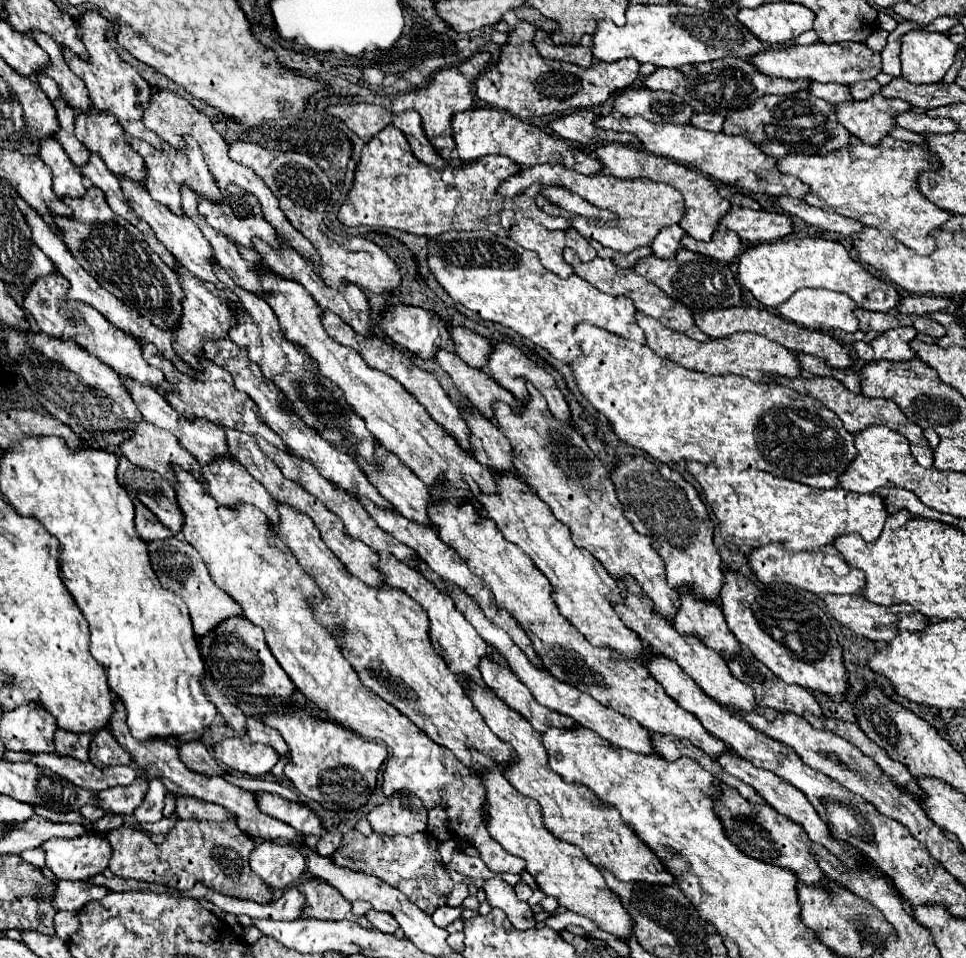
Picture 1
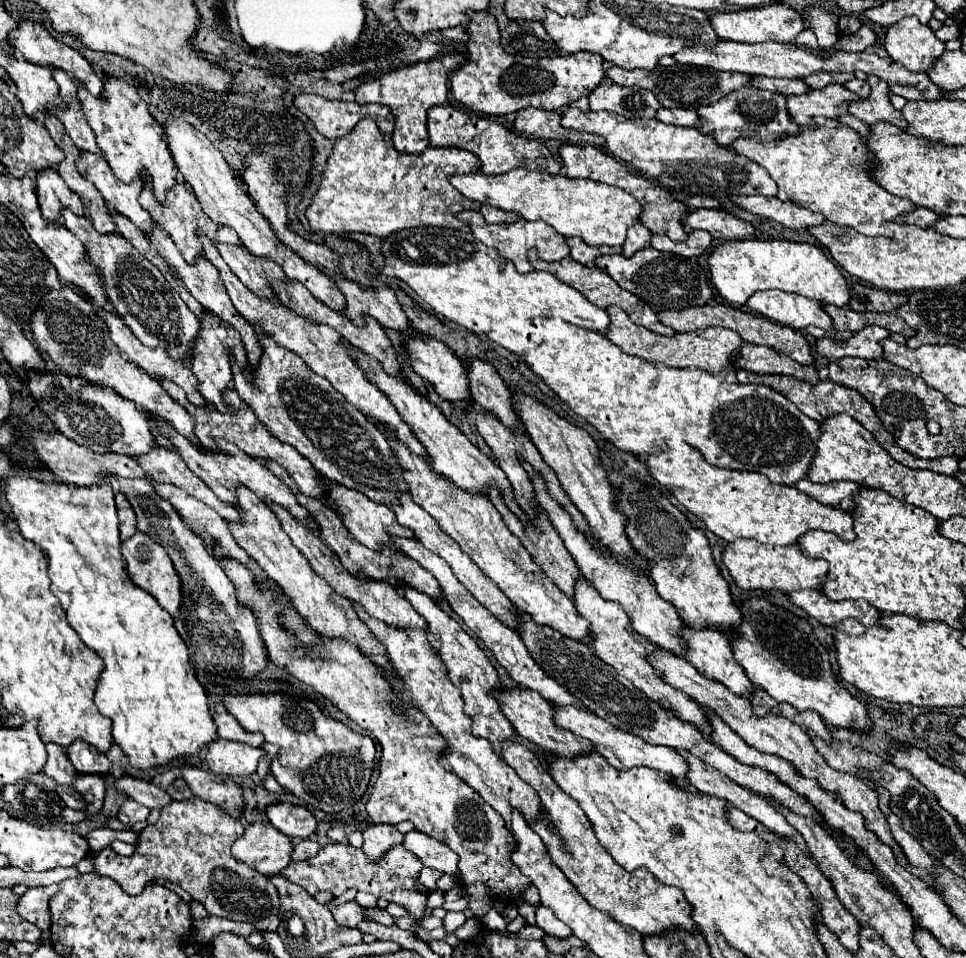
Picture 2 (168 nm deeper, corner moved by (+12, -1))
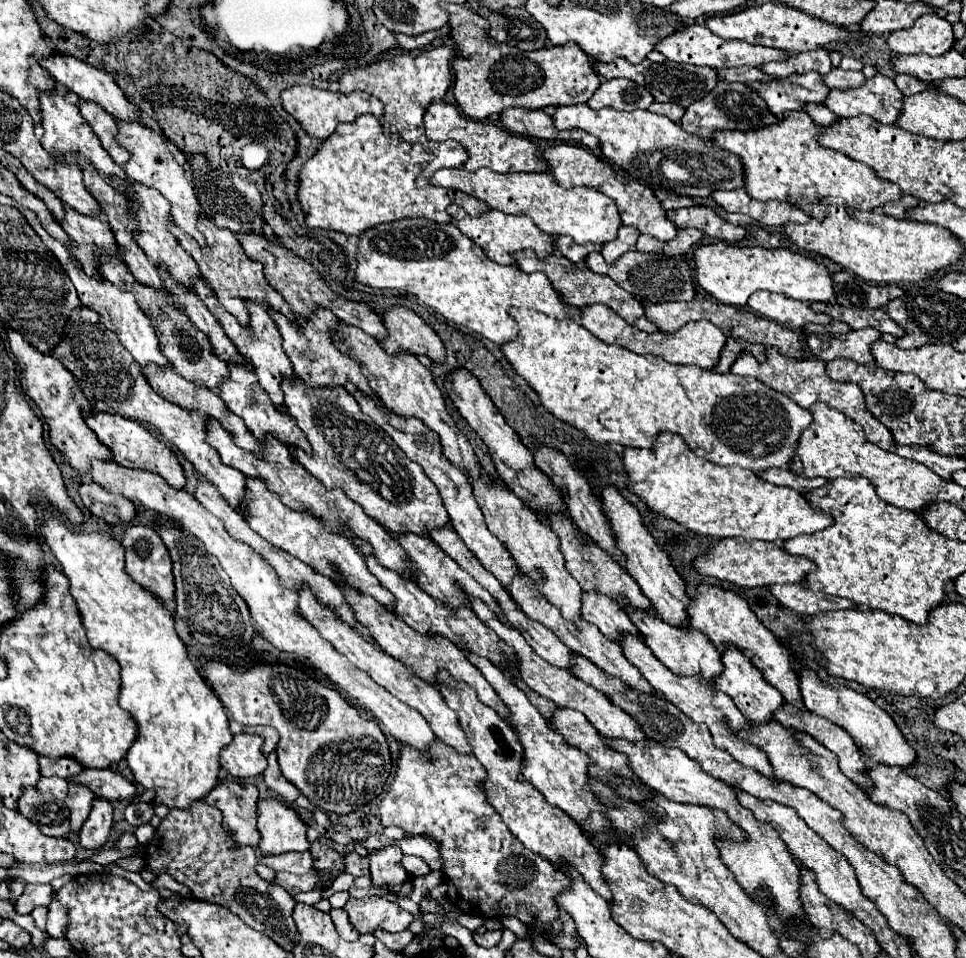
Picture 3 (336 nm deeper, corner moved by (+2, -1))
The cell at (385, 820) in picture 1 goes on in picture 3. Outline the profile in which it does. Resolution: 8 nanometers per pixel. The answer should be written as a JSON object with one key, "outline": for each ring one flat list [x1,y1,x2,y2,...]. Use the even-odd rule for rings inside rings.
{"outline":[[388,846,372,852,370,858,370,872,372,872,372,882,376,886,384,884,402,884,406,880,406,870,402,866,402,850,398,846]]}

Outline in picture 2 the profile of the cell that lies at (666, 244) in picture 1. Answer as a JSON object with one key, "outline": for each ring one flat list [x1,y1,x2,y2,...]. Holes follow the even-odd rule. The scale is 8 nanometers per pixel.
{"outline":[[634,224,632,228,628,228,628,236,626,236,624,244,622,244,622,254,632,256,634,252,638,252,642,246,648,244,650,236,652,236,652,232,646,230,642,224]]}

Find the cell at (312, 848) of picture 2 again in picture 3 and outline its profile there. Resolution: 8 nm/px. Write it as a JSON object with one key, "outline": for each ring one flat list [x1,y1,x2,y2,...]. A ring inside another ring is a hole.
{"outline":[[288,852,288,854,278,854,278,856,266,856,260,858,262,864,266,864,272,870,286,870,292,874,306,874,314,866,314,856,312,852]]}

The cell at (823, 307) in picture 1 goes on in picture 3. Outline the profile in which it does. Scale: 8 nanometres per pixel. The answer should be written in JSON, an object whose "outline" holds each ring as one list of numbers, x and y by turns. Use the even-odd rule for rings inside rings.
{"outline":[[754,292,748,300,750,310,756,314,762,314,782,326,792,328,804,328,806,324,830,324,832,318,820,312,814,312,810,304,792,300,784,294,772,294,772,292]]}

